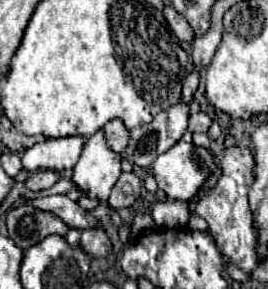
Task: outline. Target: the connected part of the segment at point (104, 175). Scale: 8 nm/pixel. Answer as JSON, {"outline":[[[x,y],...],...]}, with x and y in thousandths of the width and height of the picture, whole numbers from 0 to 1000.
{"outline":[[[366,450],[313,498],[299,554],[269,588],[269,644],[299,671],[366,692],[388,713],[403,706],[410,657],[433,637],[448,595],[448,533],[403,512],[388,457]]]}

